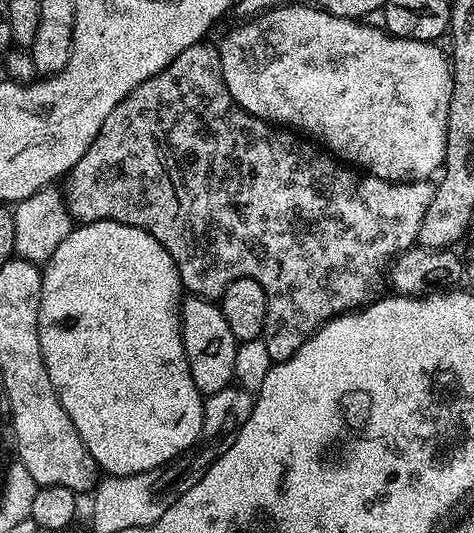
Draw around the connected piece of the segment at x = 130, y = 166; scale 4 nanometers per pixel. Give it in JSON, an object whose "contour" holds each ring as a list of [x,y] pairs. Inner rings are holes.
{"contour":[[[192,43],[189,48],[182,50],[182,54],[174,57],[161,72],[154,74],[148,80],[142,81],[130,95],[122,98],[122,102],[118,102],[118,106],[114,106],[114,110],[110,110],[110,114],[106,114],[106,122],[102,122],[100,133],[94,138],[94,142],[88,147],[86,154],[82,154],[82,158],[78,158],[78,162],[68,172],[66,179],[63,181],[63,184],[65,183],[64,188],[62,187],[64,207],[67,208],[68,215],[72,217],[73,221],[80,224],[93,224],[99,220],[113,220],[119,224],[129,224],[135,228],[141,228],[144,232],[151,234],[167,250],[170,258],[176,263],[183,291],[193,297],[215,301],[223,294],[224,287],[231,280],[235,280],[237,276],[254,278],[260,283],[262,290],[268,296],[268,313],[266,314],[264,331],[266,333],[266,343],[270,350],[270,358],[273,362],[289,360],[329,320],[337,316],[343,316],[353,310],[366,308],[385,295],[386,269],[400,253],[408,251],[409,248],[416,244],[418,226],[422,226],[422,214],[426,214],[426,206],[430,206],[434,188],[431,183],[428,185],[429,181],[427,179],[397,182],[361,174],[359,171],[345,166],[339,159],[333,158],[327,151],[324,151],[325,153],[319,152],[314,145],[307,144],[306,141],[299,140],[296,136],[291,136],[291,134],[296,135],[291,131],[281,130],[279,127],[273,126],[269,121],[250,115],[247,110],[236,103],[235,98],[232,96],[229,100],[226,100],[226,96],[224,96],[225,90],[220,88],[220,84],[216,84],[218,80],[224,80],[222,66],[220,65],[220,50],[215,43],[208,43]],[[192,92],[204,92],[204,96],[216,98],[216,100],[212,100],[214,104],[212,104],[210,112],[222,114],[222,116],[214,116],[214,118],[226,118],[226,126],[216,126],[216,130],[212,130],[214,126],[202,126],[202,124],[208,124],[210,120],[204,120],[206,118],[204,110],[194,112],[188,106],[190,102],[188,102],[186,96],[192,94]],[[148,184],[150,186],[152,184],[162,184],[162,188],[164,186],[168,188],[166,196],[168,196],[168,200],[170,200],[170,196],[174,196],[172,204],[178,210],[176,216],[168,214],[166,220],[160,220],[160,216],[156,216],[156,220],[150,220],[146,216],[146,212],[148,212],[148,206],[146,206],[146,188],[148,188]]]}

